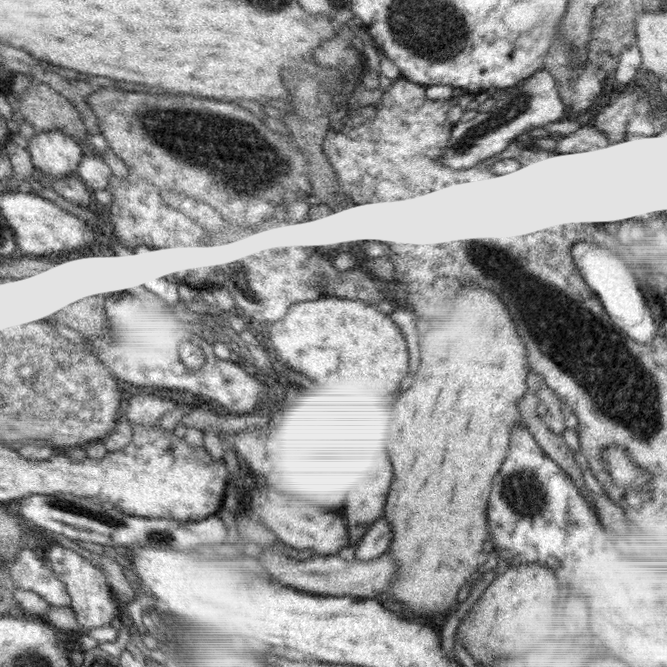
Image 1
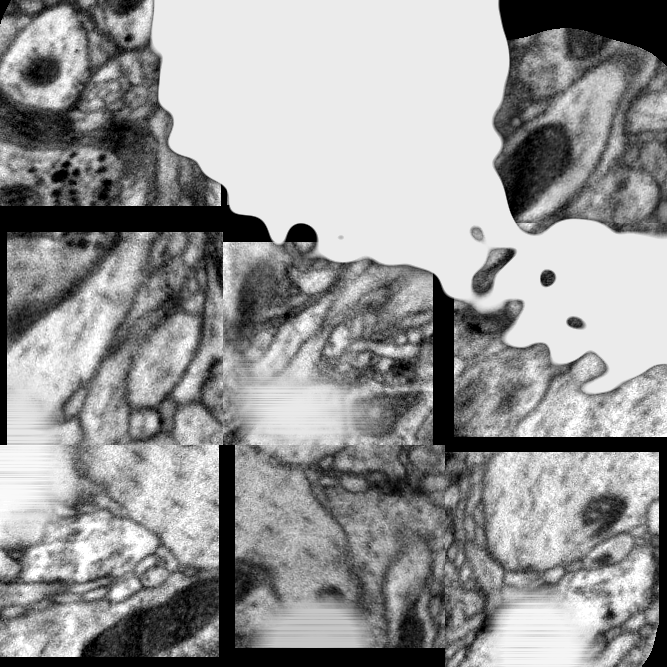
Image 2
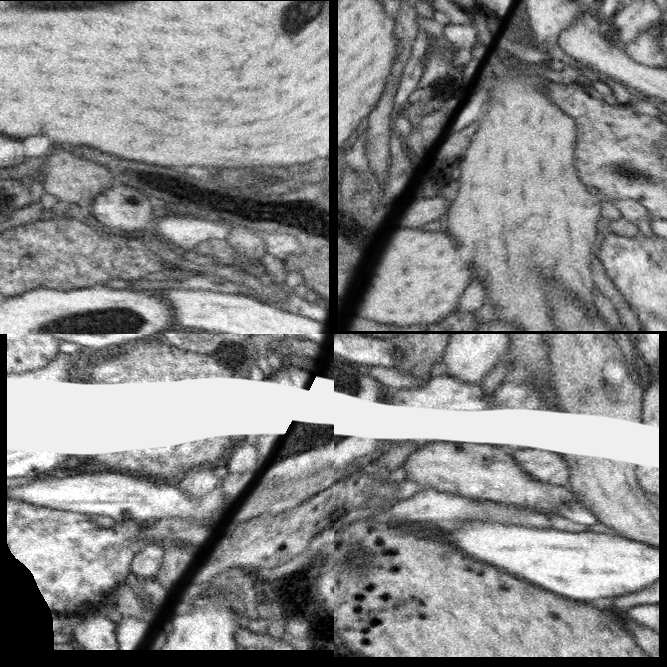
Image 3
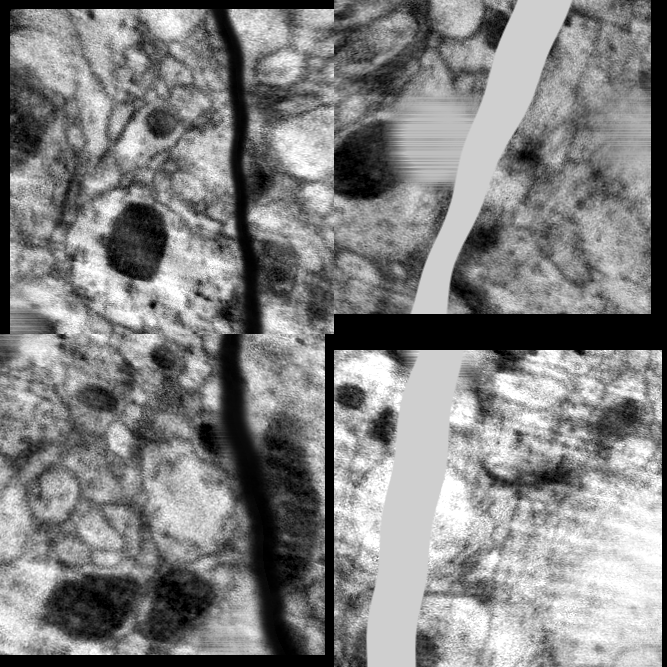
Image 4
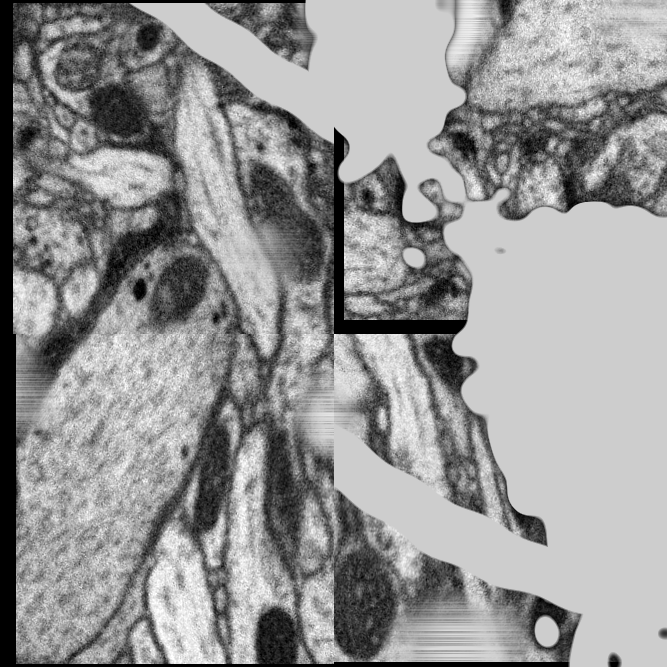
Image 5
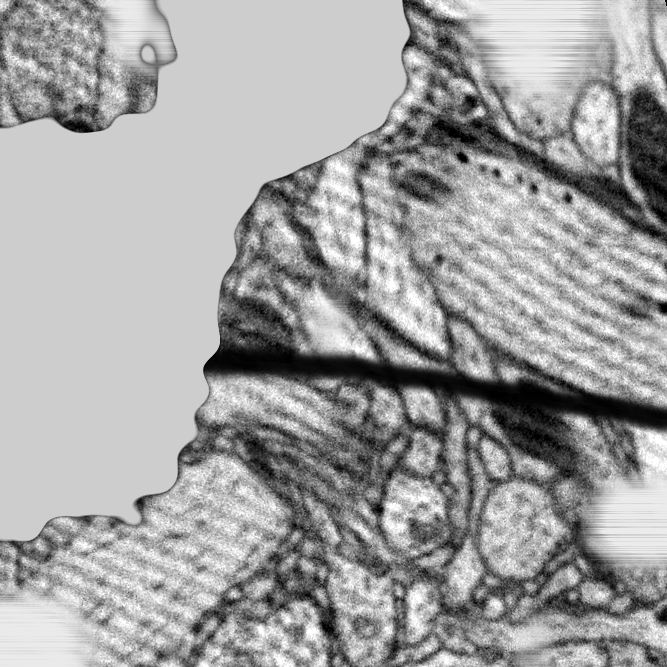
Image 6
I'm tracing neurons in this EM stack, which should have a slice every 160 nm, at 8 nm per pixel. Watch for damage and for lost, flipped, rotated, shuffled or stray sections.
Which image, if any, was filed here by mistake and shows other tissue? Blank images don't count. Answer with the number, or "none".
4

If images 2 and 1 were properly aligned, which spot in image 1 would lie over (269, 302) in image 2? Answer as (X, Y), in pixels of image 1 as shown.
(226, 436)

